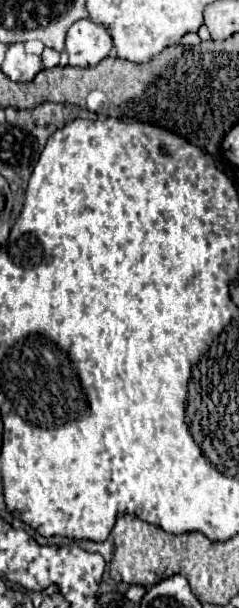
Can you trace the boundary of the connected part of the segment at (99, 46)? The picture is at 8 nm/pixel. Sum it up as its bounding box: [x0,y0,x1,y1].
[66,19,112,67]

